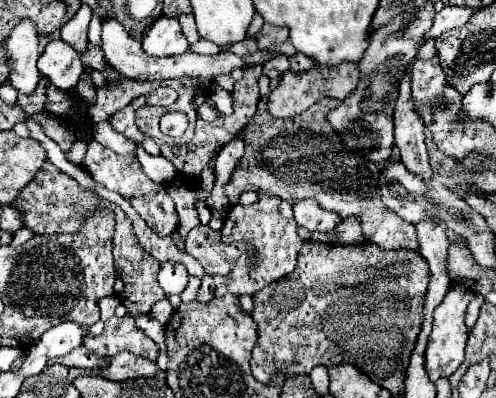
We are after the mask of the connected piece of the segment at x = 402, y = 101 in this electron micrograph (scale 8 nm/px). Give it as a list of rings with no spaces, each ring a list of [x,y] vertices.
[[[408,74],[400,80],[400,94],[396,100],[394,110],[394,138],[396,148],[400,152],[402,164],[408,166],[408,170],[422,178],[422,182],[432,180],[432,168],[428,164],[428,152],[424,144],[424,124],[416,118],[412,100],[410,100],[410,82]]]

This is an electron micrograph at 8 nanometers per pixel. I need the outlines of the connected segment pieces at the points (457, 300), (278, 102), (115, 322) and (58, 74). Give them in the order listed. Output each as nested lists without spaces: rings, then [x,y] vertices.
[[[454,284],[448,290],[448,294],[444,296],[444,300],[440,302],[440,306],[436,306],[436,310],[434,310],[434,324],[432,324],[428,346],[424,352],[424,358],[426,358],[424,368],[432,382],[452,374],[464,360],[464,346],[468,340],[468,328],[464,324],[464,314],[466,314],[468,302],[470,302],[470,290],[466,290],[460,284]]]
[[[344,62],[336,68],[324,68],[324,70],[316,70],[316,68],[310,68],[306,72],[288,70],[280,76],[280,84],[276,86],[276,90],[272,90],[268,100],[268,110],[276,118],[290,118],[304,112],[306,108],[310,108],[314,102],[318,102],[324,96],[342,100],[356,88],[356,82],[358,82],[358,70],[354,62]]]
[[[112,316],[106,320],[104,332],[100,336],[84,336],[82,346],[96,356],[112,356],[118,352],[132,352],[150,362],[158,360],[158,344],[140,328],[136,328],[132,316]]]
[[[50,40],[38,60],[38,70],[60,90],[74,90],[84,70],[80,54],[64,40]]]

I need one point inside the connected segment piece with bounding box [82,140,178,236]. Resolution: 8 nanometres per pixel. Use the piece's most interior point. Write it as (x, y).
(123, 174)

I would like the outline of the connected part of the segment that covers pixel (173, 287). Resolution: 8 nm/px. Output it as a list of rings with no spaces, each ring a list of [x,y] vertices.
[[[172,260],[162,262],[158,272],[158,282],[166,294],[180,294],[188,284],[186,266],[182,262],[172,262]]]

